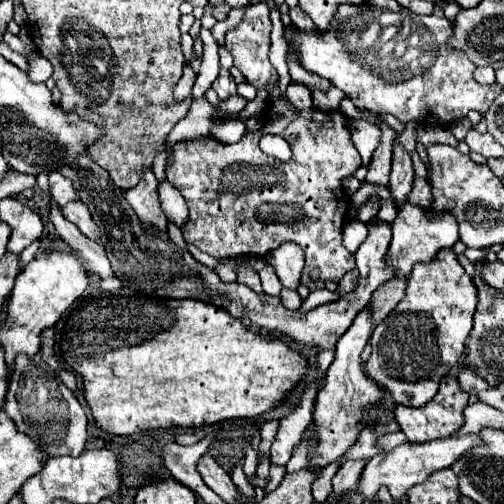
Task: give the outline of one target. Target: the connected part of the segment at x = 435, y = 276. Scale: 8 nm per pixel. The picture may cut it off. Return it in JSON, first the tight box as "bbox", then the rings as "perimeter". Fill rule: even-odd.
{"bbox":[366,249,476,405],"perimeter":[[[452,249],[438,251],[430,263],[414,265],[406,283],[406,297],[372,333],[372,355],[366,363],[366,375],[388,389],[396,403],[424,405],[438,393],[440,379],[464,355],[476,303],[476,285],[464,273]]]}

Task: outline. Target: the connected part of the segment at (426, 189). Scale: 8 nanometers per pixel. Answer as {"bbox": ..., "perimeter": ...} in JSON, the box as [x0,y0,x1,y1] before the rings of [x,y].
{"bbox":[406,177,430,207],"perimeter":[[[414,177],[414,185],[412,185],[412,191],[408,193],[406,201],[412,205],[418,205],[418,207],[430,205],[430,185],[426,183],[426,179]]]}

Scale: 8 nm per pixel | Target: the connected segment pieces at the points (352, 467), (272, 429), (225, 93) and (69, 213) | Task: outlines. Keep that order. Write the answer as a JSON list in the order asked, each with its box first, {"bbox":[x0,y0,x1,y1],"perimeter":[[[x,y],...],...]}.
[{"bbox":[332,459,366,493],"perimeter":[[[358,459],[358,461],[344,461],[340,465],[340,469],[336,471],[334,479],[332,479],[332,485],[334,485],[334,493],[344,493],[348,489],[354,489],[358,485],[358,477],[364,469],[366,461]]]},{"bbox":[260,419,278,453],"perimeter":[[[270,419],[270,421],[264,421],[262,423],[262,429],[260,429],[260,433],[262,433],[262,445],[260,445],[260,451],[262,453],[266,453],[268,449],[270,449],[270,445],[272,445],[272,441],[274,441],[274,435],[276,435],[276,431],[278,431],[278,419]]]},{"bbox":[212,69,236,99],"perimeter":[[[220,69],[218,79],[212,83],[212,89],[218,93],[220,99],[228,99],[230,95],[236,95],[236,83],[228,69]]]},{"bbox":[60,201,100,241],"perimeter":[[[70,201],[66,203],[64,207],[60,207],[62,215],[74,223],[86,237],[94,239],[94,241],[100,241],[100,229],[94,225],[92,217],[90,217],[90,211],[86,209],[86,205],[82,205],[80,201]]]}]

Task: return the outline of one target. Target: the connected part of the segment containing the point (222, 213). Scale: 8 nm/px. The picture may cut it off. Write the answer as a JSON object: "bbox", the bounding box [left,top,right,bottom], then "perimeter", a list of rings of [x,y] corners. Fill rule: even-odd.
{"bbox":[166,3,362,291],"perimeter":[[[256,3],[256,5],[248,5],[248,7],[246,7],[244,19],[242,19],[236,27],[232,27],[232,29],[226,33],[226,49],[232,53],[234,65],[236,65],[236,67],[242,67],[242,73],[244,73],[244,77],[246,77],[248,83],[254,83],[254,85],[258,85],[258,87],[262,87],[262,85],[270,85],[270,87],[272,87],[272,89],[270,89],[270,105],[268,105],[268,109],[266,109],[266,117],[268,117],[268,119],[266,119],[266,123],[264,123],[264,127],[262,127],[260,131],[248,131],[246,137],[242,137],[242,141],[238,141],[238,143],[234,143],[234,145],[224,145],[224,143],[216,141],[214,137],[202,137],[202,139],[192,139],[192,141],[180,141],[180,143],[174,145],[174,149],[172,149],[172,163],[166,165],[166,177],[168,177],[168,181],[172,181],[172,185],[182,193],[182,197],[186,199],[186,205],[188,205],[188,209],[190,209],[188,221],[186,221],[184,227],[182,227],[184,239],[186,239],[188,243],[196,245],[198,249],[206,251],[206,253],[212,255],[212,257],[264,257],[266,253],[274,251],[274,249],[276,249],[278,245],[282,245],[284,241],[294,241],[294,243],[298,243],[298,245],[304,249],[304,255],[306,255],[304,285],[308,285],[310,291],[322,289],[322,287],[324,287],[324,281],[340,281],[350,269],[356,267],[354,255],[342,245],[342,227],[344,227],[344,223],[346,223],[346,215],[348,215],[348,209],[350,209],[350,197],[348,197],[346,191],[342,189],[342,179],[354,175],[354,171],[362,165],[360,153],[358,153],[358,149],[354,147],[354,143],[352,143],[352,139],[350,139],[350,131],[348,131],[348,127],[346,127],[348,121],[346,121],[346,117],[344,117],[340,111],[324,111],[324,113],[318,111],[318,109],[304,109],[304,111],[298,111],[298,109],[294,109],[286,99],[280,97],[280,93],[278,93],[278,73],[274,71],[274,67],[272,67],[270,59],[268,59],[268,49],[270,49],[270,9],[268,9],[266,3]],[[266,133],[280,135],[280,137],[284,137],[284,139],[290,143],[290,147],[292,147],[292,159],[290,159],[288,163],[276,161],[276,159],[272,159],[272,157],[266,157],[266,155],[260,151],[258,139],[260,139],[262,135],[266,135]],[[312,269],[320,269],[320,277],[318,277],[316,281],[310,277]]]}

